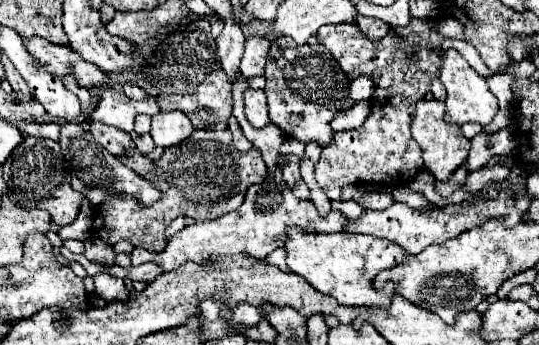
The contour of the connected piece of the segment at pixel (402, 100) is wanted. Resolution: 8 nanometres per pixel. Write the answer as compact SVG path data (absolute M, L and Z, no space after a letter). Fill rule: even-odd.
M411 19L407 27L395 27L391 29L381 41L371 43L356 23L342 23L325 25L319 29L319 43L323 43L339 61L343 71L351 75L351 79L359 75L369 75L375 81L377 91L371 97L371 115L359 129L351 131L339 131L335 133L335 143L331 147L325 147L321 151L321 159L315 165L315 179L319 187L327 193L331 201L339 199L339 193L345 185L361 185L361 183L401 183L405 179L415 177L423 169L423 157L421 149L417 147L415 139L409 133L409 125L415 115L415 105L425 97L425 93L431 89L431 79L439 75L439 63L441 63L441 35L429 27L427 19Z

